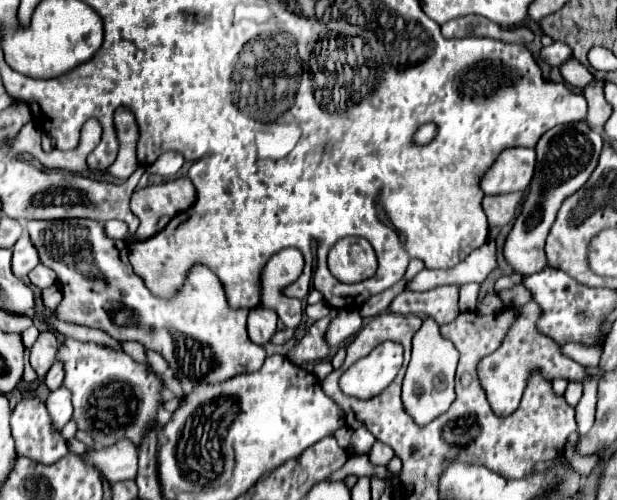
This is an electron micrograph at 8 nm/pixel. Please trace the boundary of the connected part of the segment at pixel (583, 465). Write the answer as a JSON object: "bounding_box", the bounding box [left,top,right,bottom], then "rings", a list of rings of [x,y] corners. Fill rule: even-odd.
{"bounding_box":[563,432,601,477],"rings":[[[576,432],[569,437],[563,453],[570,461],[572,467],[577,469],[581,475],[585,475],[585,477],[587,477],[587,475],[591,475],[591,473],[593,473],[593,469],[595,469],[595,465],[597,465],[597,461],[599,461],[601,457],[597,457],[597,455],[581,455],[576,452],[575,443],[578,436],[579,434]],[[587,458],[591,459],[587,460]]]}

